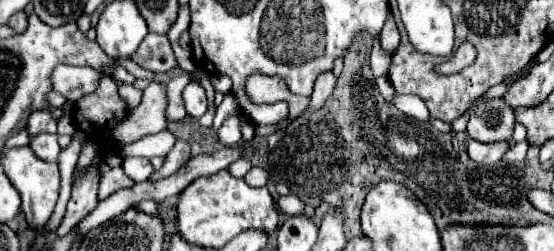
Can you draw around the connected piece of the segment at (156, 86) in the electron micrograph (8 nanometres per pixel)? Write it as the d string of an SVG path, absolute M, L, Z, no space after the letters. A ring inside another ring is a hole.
M152 81L144 89L140 105L122 123L122 129L114 133L114 141L118 141L118 145L128 145L142 139L144 135L162 131L166 127L166 105L166 85Z

